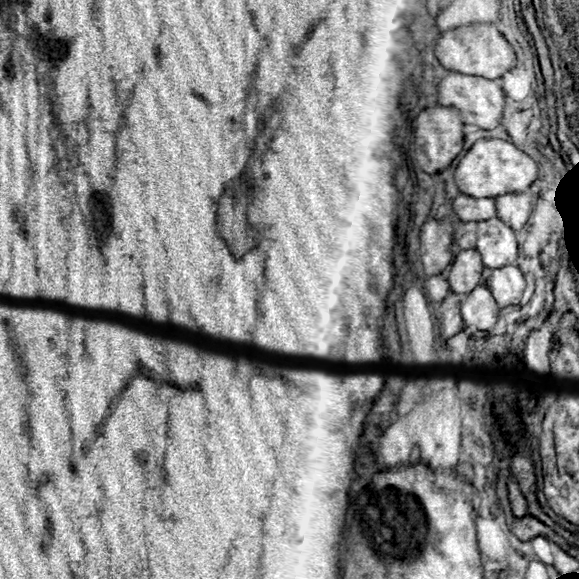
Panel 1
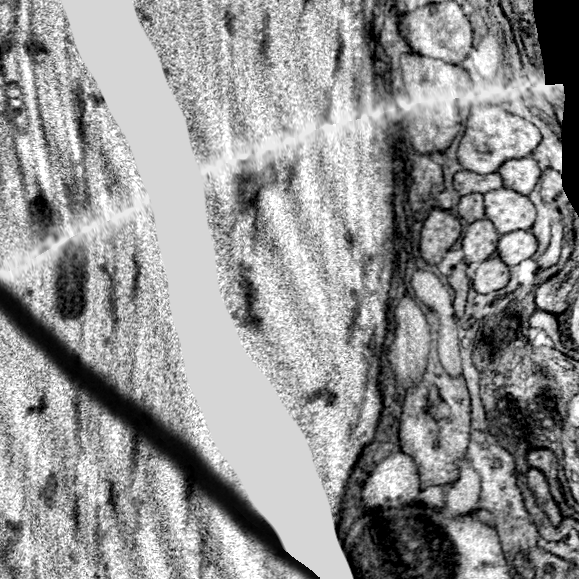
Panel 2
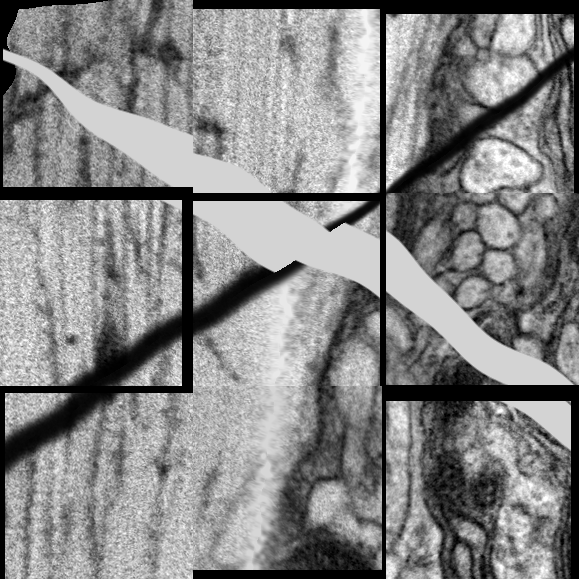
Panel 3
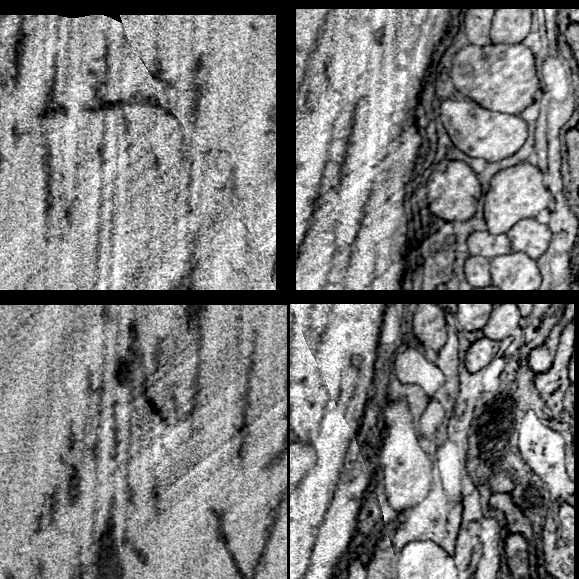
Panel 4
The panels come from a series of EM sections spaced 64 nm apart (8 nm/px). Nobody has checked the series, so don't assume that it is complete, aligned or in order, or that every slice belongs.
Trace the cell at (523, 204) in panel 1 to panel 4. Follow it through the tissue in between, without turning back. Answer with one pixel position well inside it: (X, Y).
(533, 239)

